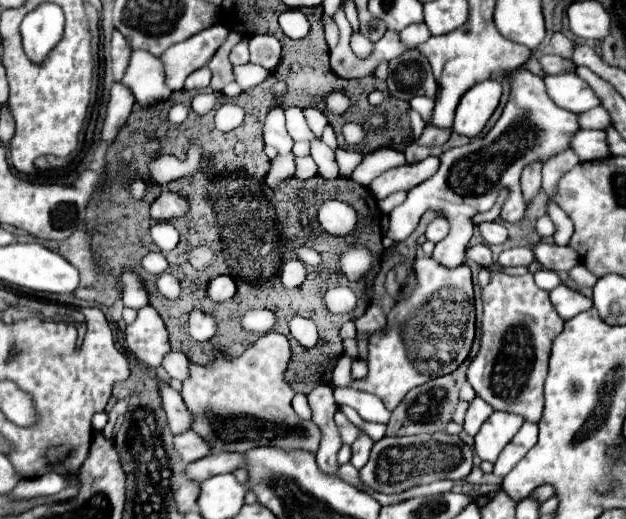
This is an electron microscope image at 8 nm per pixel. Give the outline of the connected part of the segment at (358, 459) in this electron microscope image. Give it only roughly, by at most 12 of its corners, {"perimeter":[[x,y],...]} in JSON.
{"perimeter":[[361,434],[353,442],[351,464],[359,470],[367,464],[373,440]]}

